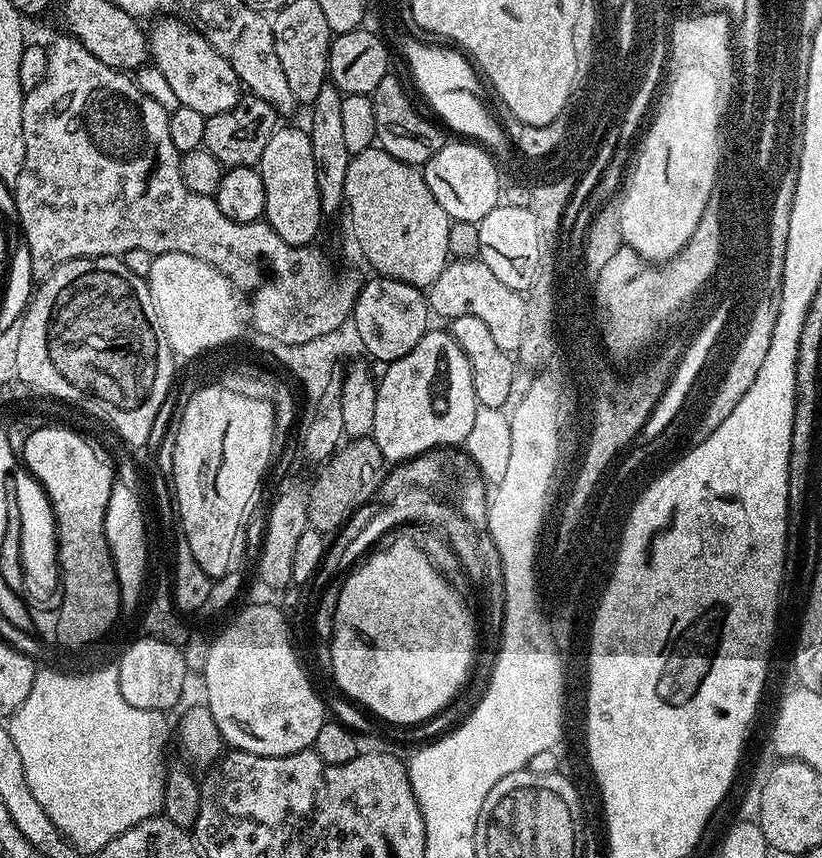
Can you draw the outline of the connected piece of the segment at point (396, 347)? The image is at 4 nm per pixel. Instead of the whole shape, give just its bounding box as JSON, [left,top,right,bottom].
[351,274,429,362]

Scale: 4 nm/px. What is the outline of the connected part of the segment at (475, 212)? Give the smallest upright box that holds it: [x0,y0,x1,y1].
[422,143,501,222]

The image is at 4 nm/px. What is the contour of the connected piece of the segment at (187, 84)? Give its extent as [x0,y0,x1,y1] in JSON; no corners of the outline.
[147,18,242,118]

